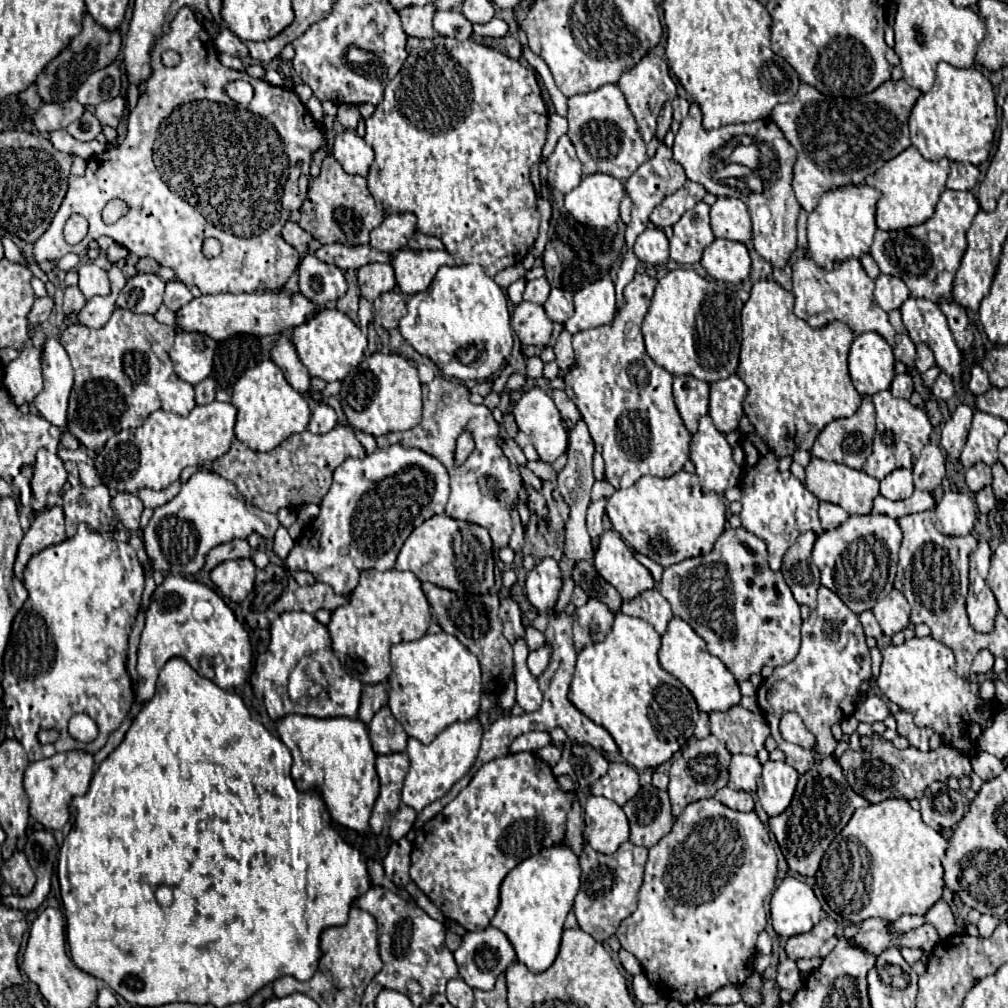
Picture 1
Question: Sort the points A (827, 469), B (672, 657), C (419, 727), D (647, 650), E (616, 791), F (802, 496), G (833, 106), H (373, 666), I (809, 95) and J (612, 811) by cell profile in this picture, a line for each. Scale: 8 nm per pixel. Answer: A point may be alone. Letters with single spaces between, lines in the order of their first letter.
A
B
C
D
E
F
G I
H
J

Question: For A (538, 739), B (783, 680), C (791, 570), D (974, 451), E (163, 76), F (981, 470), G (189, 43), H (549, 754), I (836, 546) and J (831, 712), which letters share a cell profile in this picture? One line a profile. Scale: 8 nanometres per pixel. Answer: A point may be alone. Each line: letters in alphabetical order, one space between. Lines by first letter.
A
B J
C
D
E G
F
H
I

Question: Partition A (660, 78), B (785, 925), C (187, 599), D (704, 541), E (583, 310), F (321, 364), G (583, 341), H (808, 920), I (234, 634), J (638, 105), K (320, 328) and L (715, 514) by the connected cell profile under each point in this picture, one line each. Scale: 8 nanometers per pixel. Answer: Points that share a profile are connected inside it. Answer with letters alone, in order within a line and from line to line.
A J
B H
C I
D L
E
F K
G

